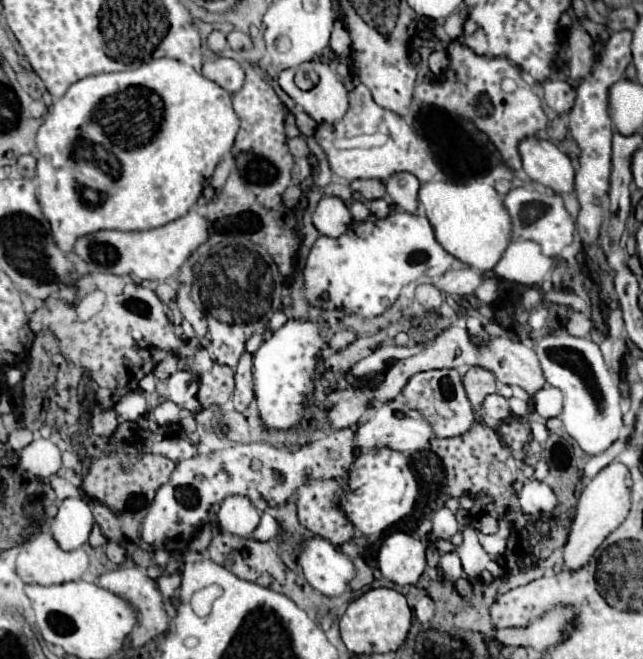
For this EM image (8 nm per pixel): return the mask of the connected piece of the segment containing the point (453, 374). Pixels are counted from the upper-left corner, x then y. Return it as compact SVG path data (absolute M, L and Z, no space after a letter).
M430 370L410 378L404 388L404 398L410 408L420 410L428 424L432 426L438 438L454 438L466 434L474 424L480 422L480 416L474 412L470 400L466 398L460 374L456 370Z

